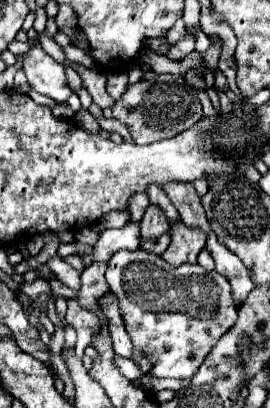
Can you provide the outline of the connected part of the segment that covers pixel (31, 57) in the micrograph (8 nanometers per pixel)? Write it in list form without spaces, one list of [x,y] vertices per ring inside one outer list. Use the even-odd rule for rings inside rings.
[[[36,44],[30,52],[24,54],[24,72],[28,78],[28,84],[38,92],[44,94],[56,102],[66,102],[68,96],[72,94],[68,82],[66,82],[66,74],[64,74],[64,66],[58,64],[52,56],[48,56],[40,44]]]

